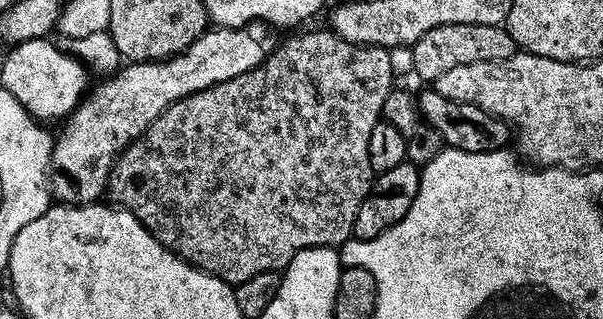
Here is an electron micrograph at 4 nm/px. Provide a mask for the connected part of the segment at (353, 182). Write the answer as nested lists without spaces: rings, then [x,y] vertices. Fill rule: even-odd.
[[[331,30],[324,31],[305,32],[302,36],[291,37],[286,44],[285,41],[278,43],[273,55],[261,67],[231,82],[223,82],[219,86],[208,88],[205,92],[196,92],[178,104],[172,104],[145,131],[145,135],[121,153],[109,176],[108,199],[116,207],[131,213],[168,252],[174,252],[192,268],[197,268],[200,272],[209,272],[213,276],[218,276],[224,284],[234,286],[251,282],[255,274],[284,273],[303,250],[340,249],[354,239],[355,218],[359,218],[359,210],[363,210],[363,202],[371,194],[375,179],[371,166],[371,133],[377,124],[382,123],[383,106],[395,90],[394,53],[388,48],[368,48],[362,44],[352,44],[339,38]]]

